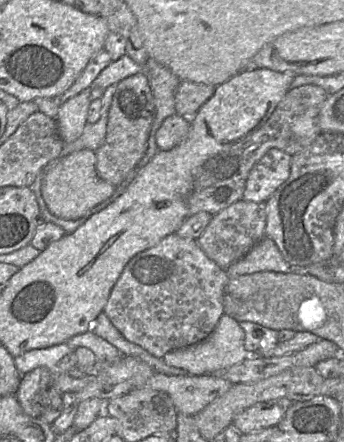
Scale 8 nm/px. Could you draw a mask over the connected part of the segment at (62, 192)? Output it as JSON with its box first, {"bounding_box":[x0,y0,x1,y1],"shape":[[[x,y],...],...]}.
{"bounding_box":[41,149,115,220],"shape":[[[82,149],[61,158],[43,178],[41,190],[45,204],[53,215],[65,220],[76,220],[110,198],[115,186],[99,177],[96,151]]]}

